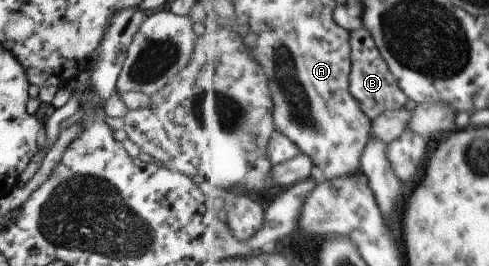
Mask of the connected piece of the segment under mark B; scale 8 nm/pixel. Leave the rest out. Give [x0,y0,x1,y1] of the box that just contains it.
[350,27,409,121]

